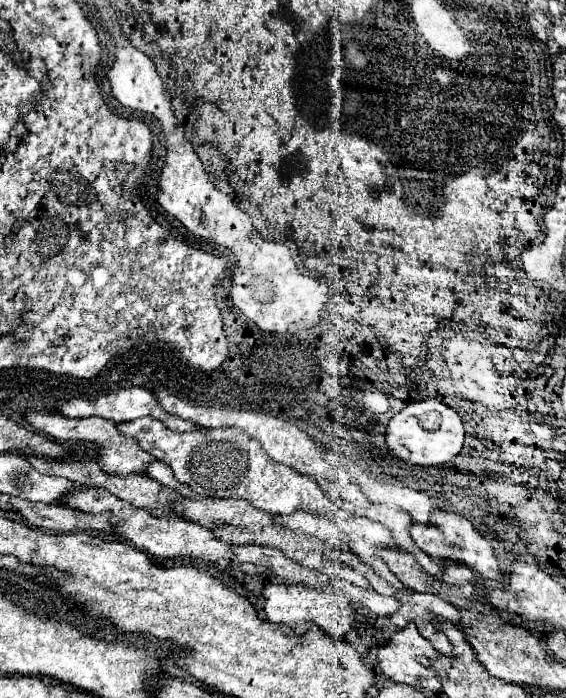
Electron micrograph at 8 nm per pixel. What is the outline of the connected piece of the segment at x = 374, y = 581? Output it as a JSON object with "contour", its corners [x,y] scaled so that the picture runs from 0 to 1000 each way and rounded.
{"contour":[[[647,812],[643,827],[654,832],[654,838],[657,838],[657,841],[661,841],[671,852],[686,852],[686,855],[696,855],[696,858],[703,858],[703,861],[707,861],[707,872],[703,872],[703,875],[689,884],[696,895],[714,898],[714,895],[721,895],[724,890],[731,890],[731,893],[739,895],[742,907],[746,907],[753,915],[760,915],[760,918],[763,918],[763,924],[767,924],[767,927],[770,927],[781,938],[802,938],[802,933],[799,933],[799,921],[792,921],[792,913],[788,913],[784,907],[777,907],[777,901],[774,901],[770,895],[763,895],[760,890],[770,884],[774,890],[795,890],[795,893],[802,893],[802,895],[809,895],[809,898],[813,898],[813,872],[806,872],[802,867],[795,867],[795,864],[781,861],[781,858],[777,858],[777,855],[770,855],[770,852],[703,847],[703,844],[696,844],[696,841],[693,841],[682,830],[675,830],[668,821],[661,821],[654,812]]]}

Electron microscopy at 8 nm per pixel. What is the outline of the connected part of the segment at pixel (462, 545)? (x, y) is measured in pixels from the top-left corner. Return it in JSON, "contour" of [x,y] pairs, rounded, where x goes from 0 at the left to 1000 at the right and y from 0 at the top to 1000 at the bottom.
{"contour":[[[767,732],[763,749],[781,761],[784,775],[806,787],[813,787],[813,804],[848,821],[859,830],[873,832],[890,832],[890,821],[880,812],[880,798],[873,795],[869,781],[834,755],[827,744],[806,735],[788,735],[788,732]]]}

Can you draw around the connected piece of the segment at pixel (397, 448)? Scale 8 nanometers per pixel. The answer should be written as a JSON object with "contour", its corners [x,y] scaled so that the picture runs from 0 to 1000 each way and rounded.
{"contour":[[[749,572],[721,577],[696,595],[682,615],[682,638],[689,649],[739,669],[767,669],[799,660],[820,635],[820,609],[813,595],[774,572]]]}

